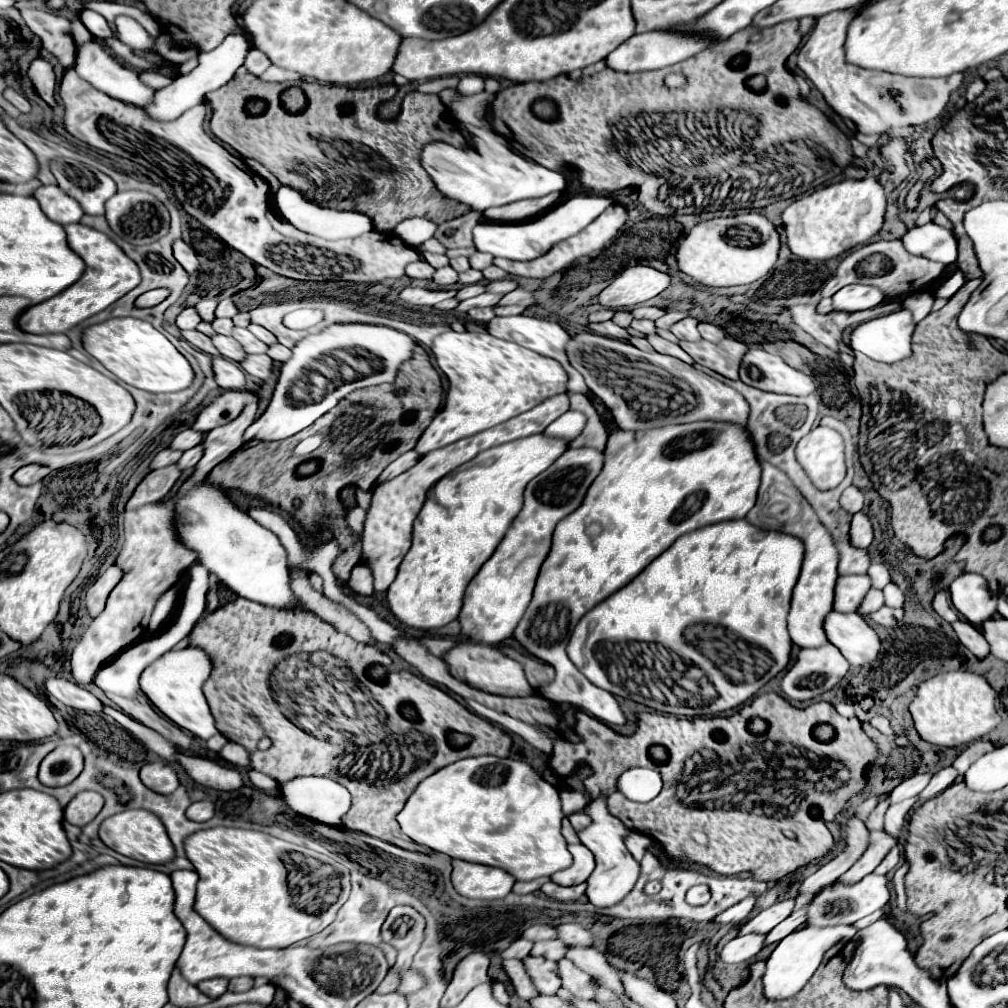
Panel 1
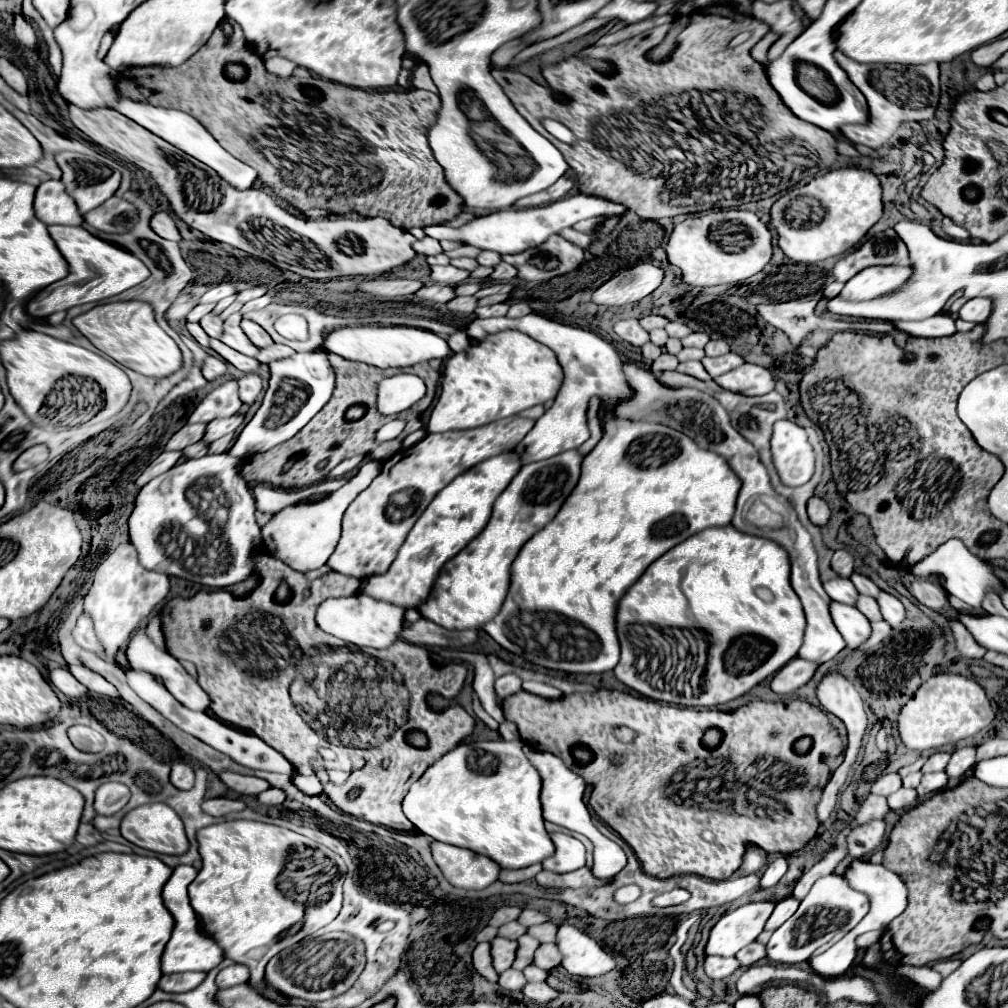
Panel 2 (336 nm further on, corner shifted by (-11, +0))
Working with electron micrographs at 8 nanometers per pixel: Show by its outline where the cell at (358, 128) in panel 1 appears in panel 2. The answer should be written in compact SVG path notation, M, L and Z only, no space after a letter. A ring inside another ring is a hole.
M221 25L209 37L207 45L183 65L147 67L141 75L123 75L115 87L121 99L127 97L131 101L171 107L195 117L227 153L251 165L263 185L269 185L277 197L299 211L327 209L335 215L355 211L363 217L383 217L395 227L411 229L447 223L465 209L463 199L445 181L443 169L437 165L427 143L427 133L441 107L441 99L435 93L423 89L363 91L321 77L279 79L265 69L261 57L247 49L239 27L235 27L231 37L225 37ZM227 63L241 63L247 69L247 77L241 81L229 79L225 75ZM313 89L319 91L319 97L309 95Z

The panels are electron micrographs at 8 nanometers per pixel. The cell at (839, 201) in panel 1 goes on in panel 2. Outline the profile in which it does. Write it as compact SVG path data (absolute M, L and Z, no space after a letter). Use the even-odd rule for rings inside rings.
M859 167L835 169L817 175L801 187L781 195L771 207L771 225L777 231L781 251L795 263L811 265L847 253L881 219L883 201L879 179Z

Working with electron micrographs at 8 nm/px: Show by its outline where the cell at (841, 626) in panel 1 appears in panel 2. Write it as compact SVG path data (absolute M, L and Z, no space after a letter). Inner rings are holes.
M831 601L829 611L831 611L835 627L843 635L843 639L845 639L845 643L847 643L849 649L859 647L863 641L869 639L869 635L871 635L871 623L867 621L867 617L857 607Z

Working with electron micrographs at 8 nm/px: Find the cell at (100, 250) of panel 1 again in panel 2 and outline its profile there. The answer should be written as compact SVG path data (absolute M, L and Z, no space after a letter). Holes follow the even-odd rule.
M51 225L47 229L49 229L49 235L53 237L53 241L57 243L61 255L69 263L69 275L65 279L57 281L57 283L47 285L35 297L29 299L27 313L31 317L35 317L35 319L45 319L51 313L67 311L67 309L71 309L75 305L103 301L107 297L123 293L125 289L131 289L131 287L139 285L141 281L145 281L149 277L149 269L133 253L91 235L85 227L79 227L79 225L77 227ZM87 267L91 267L95 271L95 275L87 277Z

